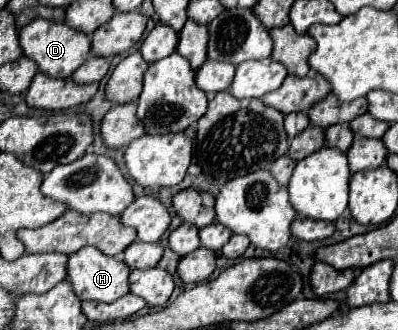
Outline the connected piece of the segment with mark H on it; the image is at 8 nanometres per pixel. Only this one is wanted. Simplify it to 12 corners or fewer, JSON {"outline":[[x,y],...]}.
{"outline":[[84,246],[68,260],[80,300],[114,302],[130,292],[122,258]]}

